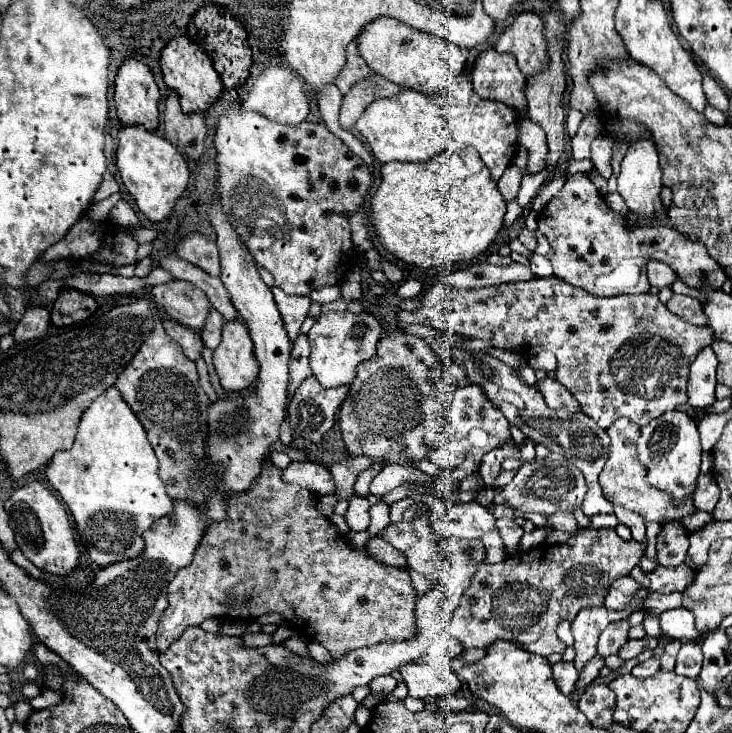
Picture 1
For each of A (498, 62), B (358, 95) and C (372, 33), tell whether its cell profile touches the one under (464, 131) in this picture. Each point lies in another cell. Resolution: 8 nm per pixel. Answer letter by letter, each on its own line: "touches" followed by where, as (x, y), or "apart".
A: touches (498, 101)
B: touches (372, 102)
C: touches (425, 93)

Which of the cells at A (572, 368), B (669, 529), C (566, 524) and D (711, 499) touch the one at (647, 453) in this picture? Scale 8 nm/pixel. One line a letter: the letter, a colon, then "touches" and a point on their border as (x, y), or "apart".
A: touches (658, 416)
B: apart
C: apart
D: touches (696, 484)

